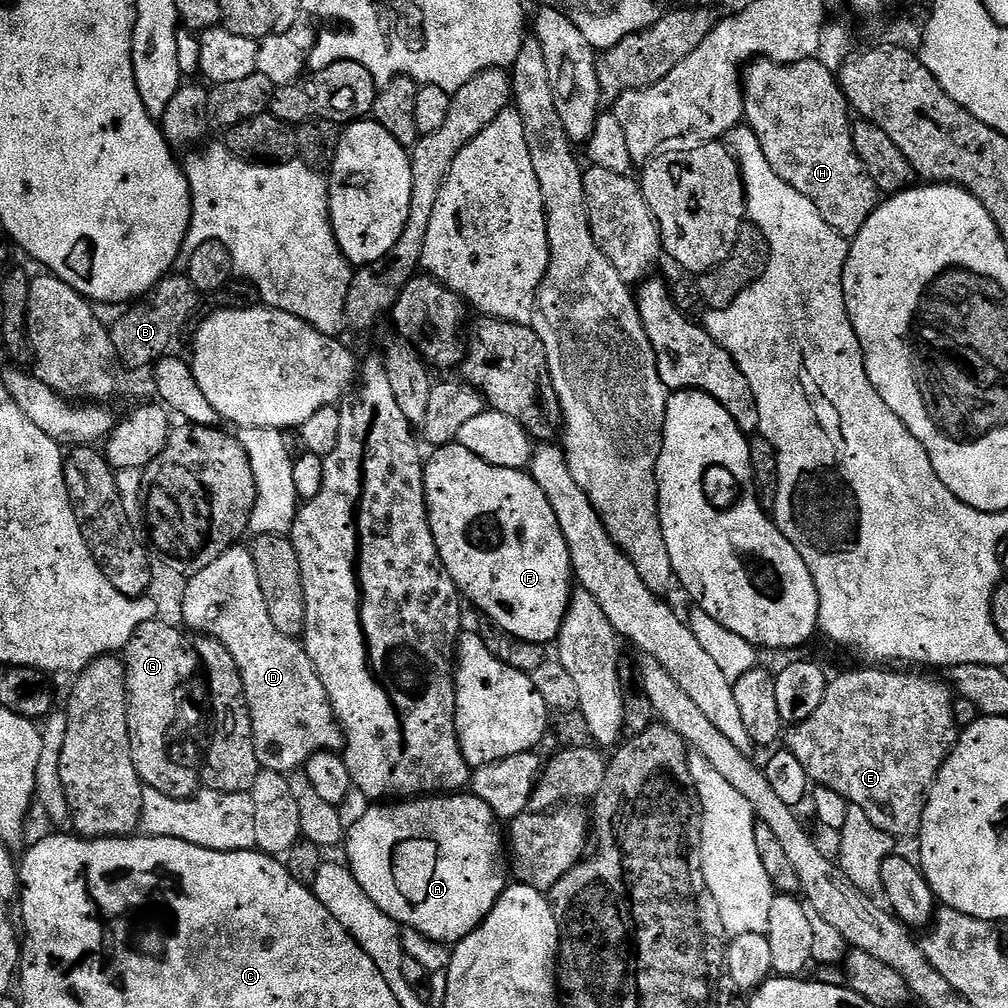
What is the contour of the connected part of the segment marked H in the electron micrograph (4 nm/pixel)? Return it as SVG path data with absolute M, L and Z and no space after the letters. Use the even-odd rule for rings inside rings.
M761 58L743 69L742 87L744 120L747 127L754 130L758 142L762 142L762 154L766 154L766 162L774 166L774 174L778 174L782 182L794 186L798 194L806 194L806 198L818 206L818 214L826 218L828 225L839 236L855 238L875 210L878 193L854 150L852 127L848 120L850 109L834 79L833 69L831 72L820 58L793 64L776 64L773 60Z

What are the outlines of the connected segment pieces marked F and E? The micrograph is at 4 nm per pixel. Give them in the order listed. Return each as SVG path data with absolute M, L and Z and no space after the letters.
M450 443L435 449L432 457L427 457L424 466L424 500L428 503L428 521L430 530L434 534L434 542L438 546L438 554L444 563L444 569L455 582L456 589L461 597L468 600L476 608L481 608L489 616L491 623L497 628L504 628L514 638L522 638L526 642L551 645L560 635L560 627L564 621L564 615L568 609L568 599L574 591L574 577L572 563L570 562L570 550L566 546L566 538L562 534L562 526L558 526L558 514L554 514L554 506L546 502L546 494L542 494L542 486L527 471L518 468L503 468L502 466L490 466L490 462L482 462L478 454L470 454L466 446L458 443Z
M872 667L876 668L860 668L857 672L846 673L845 676L833 675L826 686L822 706L818 706L818 710L814 710L814 714L810 714L810 718L806 718L802 723L795 725L787 733L787 736L789 736L786 748L801 762L809 781L813 785L828 787L830 790L834 790L835 793L840 794L851 807L863 810L866 818L870 818L870 822L874 822L874 826L878 826L878 830L890 834L893 838L900 838L900 836L915 837L920 830L924 802L928 799L928 789L932 787L936 776L940 773L941 766L948 758L948 753L951 752L958 739L956 719L952 710L954 696L947 683L944 683L945 685L939 684L932 676L911 676L908 672L883 672L880 669L883 667Z

